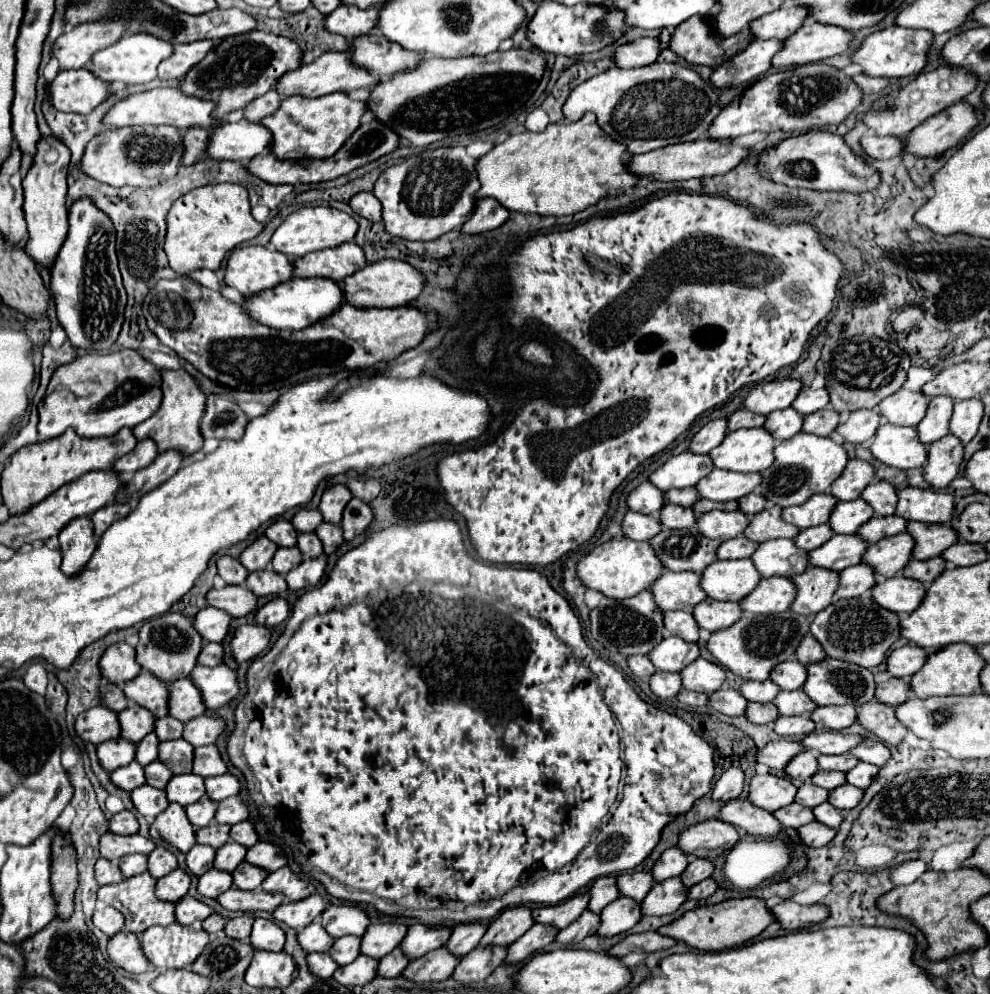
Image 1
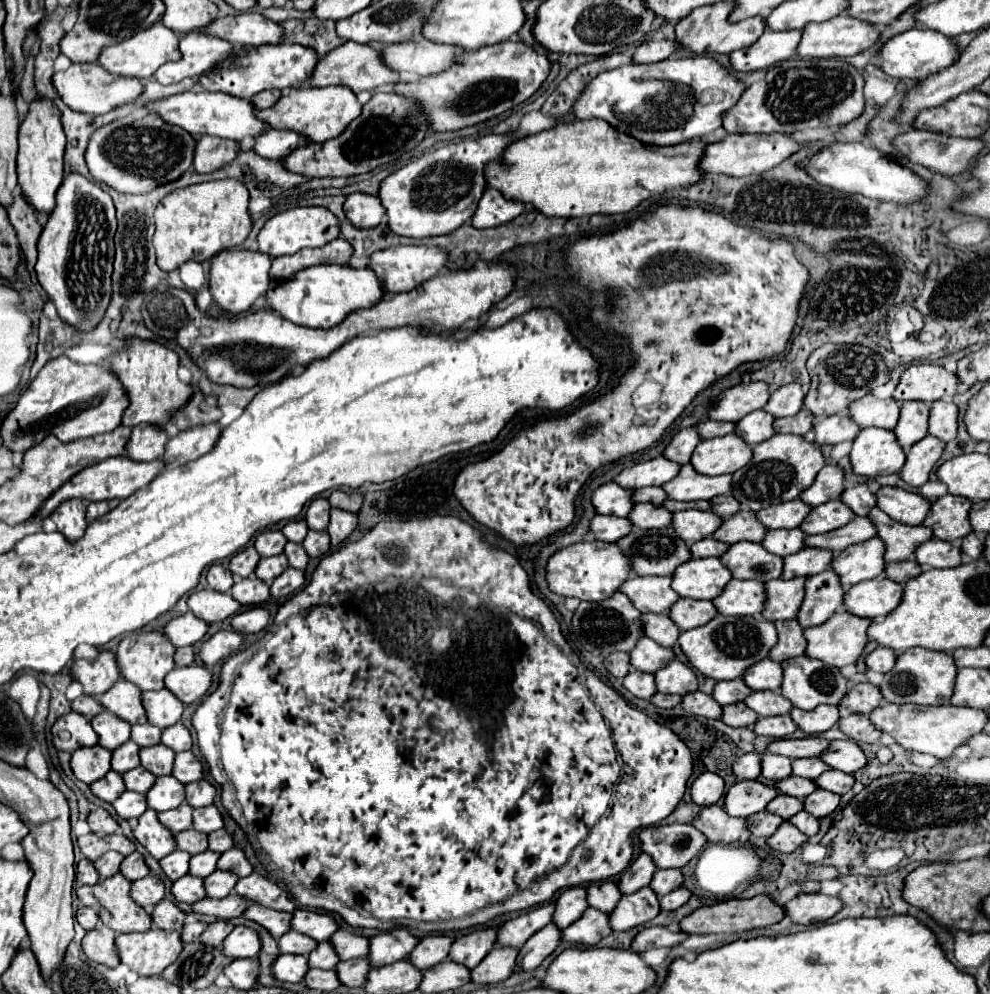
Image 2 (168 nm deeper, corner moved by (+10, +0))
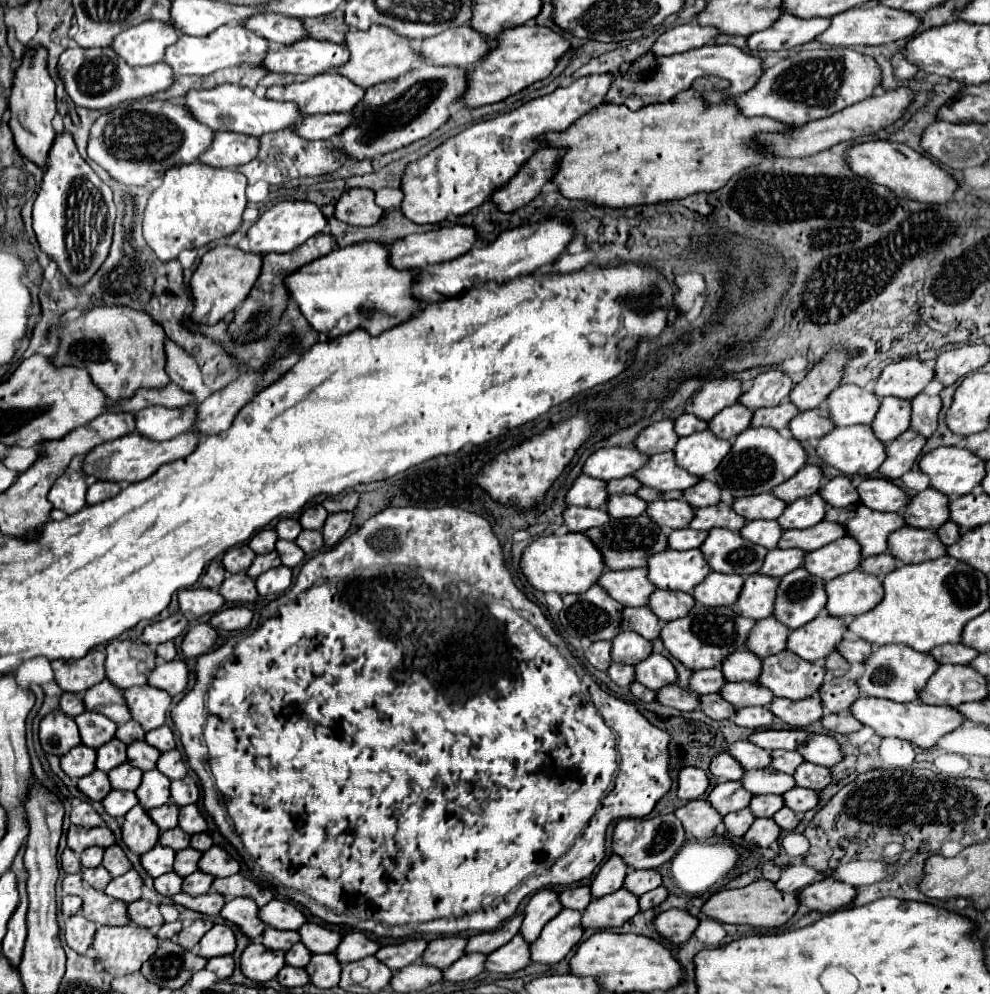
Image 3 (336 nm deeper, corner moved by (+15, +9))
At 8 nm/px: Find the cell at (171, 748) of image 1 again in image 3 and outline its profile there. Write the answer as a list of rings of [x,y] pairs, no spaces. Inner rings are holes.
[[[131,742],[127,746],[127,760],[131,766],[147,772],[147,770],[155,770],[157,758],[161,756],[159,750],[155,750],[153,746],[149,746],[147,742]]]

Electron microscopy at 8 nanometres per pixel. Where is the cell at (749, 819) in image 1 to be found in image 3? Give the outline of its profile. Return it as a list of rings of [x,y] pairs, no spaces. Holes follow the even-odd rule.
[[[707,800],[687,802],[673,814],[681,820],[685,832],[695,840],[709,840],[715,834],[715,826],[721,822],[721,814],[717,814]]]

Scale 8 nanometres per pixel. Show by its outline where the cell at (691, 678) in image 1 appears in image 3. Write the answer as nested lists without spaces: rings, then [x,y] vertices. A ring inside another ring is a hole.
[[[651,654],[649,658],[641,660],[641,664],[635,664],[635,680],[649,690],[659,690],[673,684],[677,680],[677,672],[665,656]]]

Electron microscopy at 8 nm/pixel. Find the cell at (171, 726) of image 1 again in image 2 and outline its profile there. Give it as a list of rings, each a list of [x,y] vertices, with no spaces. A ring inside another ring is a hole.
[[[144,723],[144,725],[138,725],[138,727],[132,727],[132,741],[138,743],[140,747],[152,747],[152,745],[158,745],[160,743],[160,735],[162,735],[162,729],[160,727],[154,727],[150,723]]]

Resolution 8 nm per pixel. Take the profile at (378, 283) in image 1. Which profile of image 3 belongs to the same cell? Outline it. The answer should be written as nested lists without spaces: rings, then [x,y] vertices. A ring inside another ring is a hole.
[[[443,226],[431,232],[423,232],[423,234],[409,234],[407,238],[397,240],[395,244],[391,244],[391,264],[395,268],[425,268],[429,264],[439,264],[439,262],[447,262],[453,260],[457,256],[463,256],[475,242],[477,242],[477,232],[473,230],[473,226]]]

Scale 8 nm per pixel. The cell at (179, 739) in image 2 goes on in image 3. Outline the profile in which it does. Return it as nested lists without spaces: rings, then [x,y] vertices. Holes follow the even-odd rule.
[[[161,726],[161,728],[147,732],[145,742],[149,742],[149,746],[153,746],[161,752],[169,752],[175,748],[175,738],[173,738],[173,732],[169,726]]]

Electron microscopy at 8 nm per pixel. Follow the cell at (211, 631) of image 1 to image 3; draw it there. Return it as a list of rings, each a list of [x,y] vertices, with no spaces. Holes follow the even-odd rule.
[[[173,614],[169,616],[167,620],[161,620],[161,622],[155,622],[155,624],[149,624],[143,634],[141,634],[141,642],[155,648],[157,644],[161,642],[167,642],[167,640],[175,640],[187,626],[187,618],[181,616],[181,614]]]

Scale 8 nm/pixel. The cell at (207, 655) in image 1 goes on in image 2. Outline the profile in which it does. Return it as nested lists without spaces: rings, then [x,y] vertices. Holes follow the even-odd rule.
[[[180,647],[174,655],[176,665],[192,665],[194,663],[194,647]]]

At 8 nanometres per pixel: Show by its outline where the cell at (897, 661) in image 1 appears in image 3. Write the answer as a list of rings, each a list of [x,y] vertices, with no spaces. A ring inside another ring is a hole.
[[[843,638],[837,646],[835,646],[835,650],[849,662],[849,664],[853,664],[853,662],[863,662],[869,654],[871,654],[871,646],[869,646],[869,642],[865,642],[865,640],[847,640],[847,638]]]

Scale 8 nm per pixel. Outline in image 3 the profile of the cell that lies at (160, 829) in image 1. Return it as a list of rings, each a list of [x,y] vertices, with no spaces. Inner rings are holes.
[[[137,804],[125,814],[125,822],[121,826],[121,836],[127,848],[135,854],[149,852],[159,840],[159,828],[153,820],[147,818],[147,812]]]

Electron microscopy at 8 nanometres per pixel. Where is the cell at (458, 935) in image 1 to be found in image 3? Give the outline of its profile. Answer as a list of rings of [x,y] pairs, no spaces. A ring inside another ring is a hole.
[[[405,940],[401,944],[391,944],[391,946],[381,946],[377,950],[377,960],[385,962],[391,970],[399,970],[403,966],[409,966],[419,960],[423,954],[427,942],[425,940]]]

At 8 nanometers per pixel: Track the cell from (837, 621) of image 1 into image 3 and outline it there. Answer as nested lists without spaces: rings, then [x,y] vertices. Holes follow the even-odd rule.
[[[821,612],[813,622],[791,630],[785,648],[807,662],[823,660],[835,650],[835,644],[843,638],[843,620]]]

